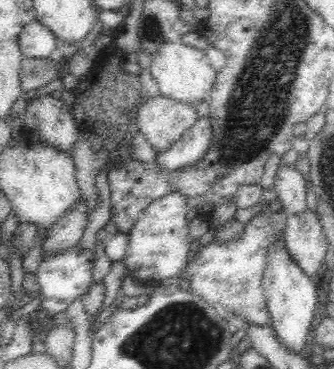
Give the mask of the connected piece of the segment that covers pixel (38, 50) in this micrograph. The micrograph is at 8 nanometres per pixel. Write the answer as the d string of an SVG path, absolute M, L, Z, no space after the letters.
M36 20L27 23L18 37L19 49L25 58L48 58L57 41L53 32Z

